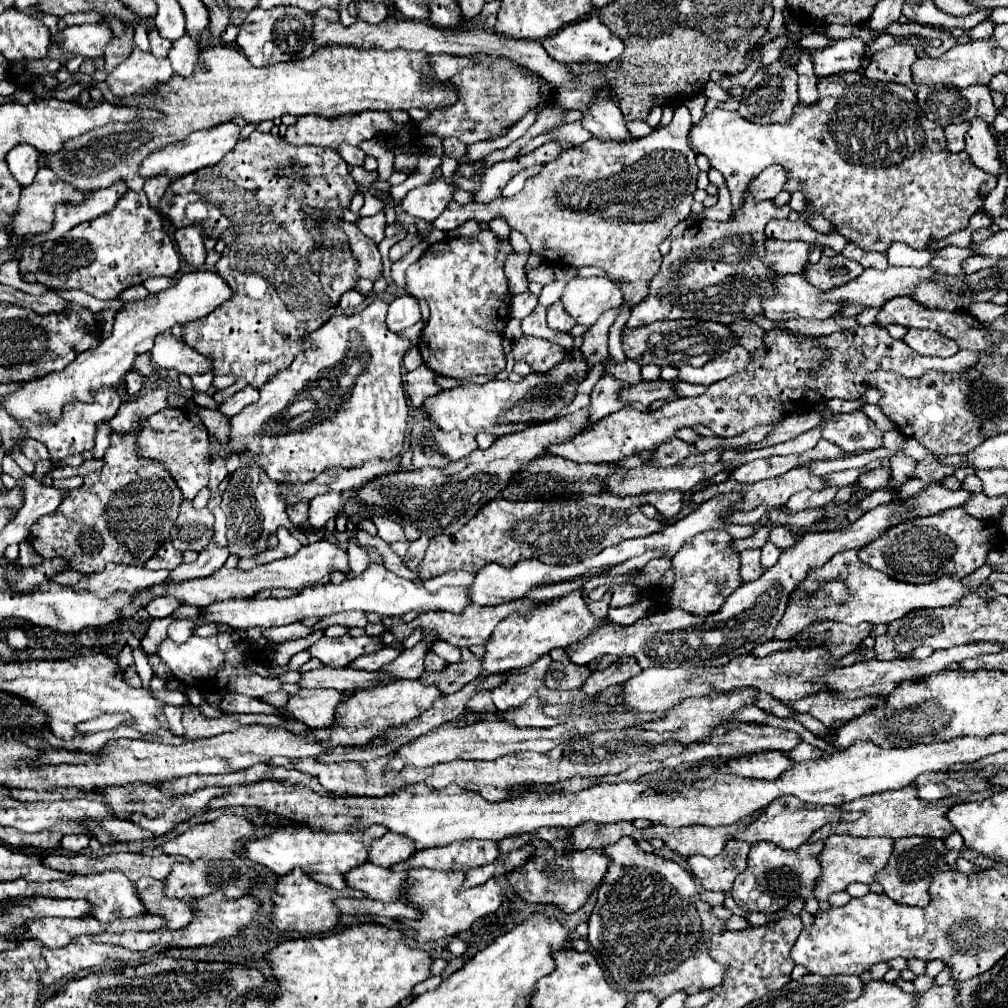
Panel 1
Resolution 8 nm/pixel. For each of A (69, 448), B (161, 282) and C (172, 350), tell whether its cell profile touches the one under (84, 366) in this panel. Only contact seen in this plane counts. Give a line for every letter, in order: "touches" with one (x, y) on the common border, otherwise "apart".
A: touches (67, 404)
B: touches (162, 290)
C: touches (156, 337)

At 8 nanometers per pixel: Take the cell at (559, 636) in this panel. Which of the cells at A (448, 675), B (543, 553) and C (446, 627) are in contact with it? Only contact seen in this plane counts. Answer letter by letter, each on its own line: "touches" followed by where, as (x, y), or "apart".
A: touches (480, 667)
B: apart
C: touches (505, 618)

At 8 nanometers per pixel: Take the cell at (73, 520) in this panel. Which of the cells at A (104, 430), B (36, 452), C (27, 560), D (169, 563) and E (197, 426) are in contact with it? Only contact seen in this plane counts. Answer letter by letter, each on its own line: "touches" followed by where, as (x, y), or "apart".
A: touches (108, 445)
B: apart
C: touches (33, 550)
D: touches (156, 551)
E: touches (160, 464)

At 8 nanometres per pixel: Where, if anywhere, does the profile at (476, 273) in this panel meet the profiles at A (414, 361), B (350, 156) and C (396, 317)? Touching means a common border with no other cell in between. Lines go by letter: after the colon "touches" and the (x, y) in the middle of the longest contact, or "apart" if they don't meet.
A: touches (420, 354)
B: apart
C: touches (413, 295)

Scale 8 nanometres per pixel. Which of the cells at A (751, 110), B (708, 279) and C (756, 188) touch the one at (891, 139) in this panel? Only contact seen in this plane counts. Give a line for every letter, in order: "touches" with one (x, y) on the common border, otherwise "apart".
A: touches (767, 124)
B: touches (741, 204)
C: touches (763, 170)

